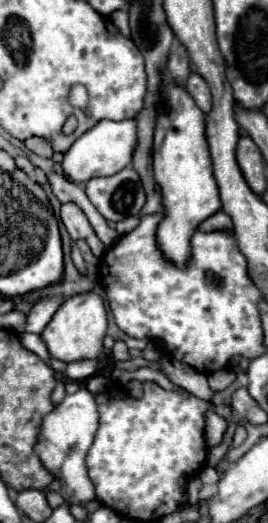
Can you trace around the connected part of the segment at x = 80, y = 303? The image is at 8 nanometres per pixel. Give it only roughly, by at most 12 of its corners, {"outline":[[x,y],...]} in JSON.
{"outline":[[98,294],[60,304],[40,334],[52,358],[102,360]]}

